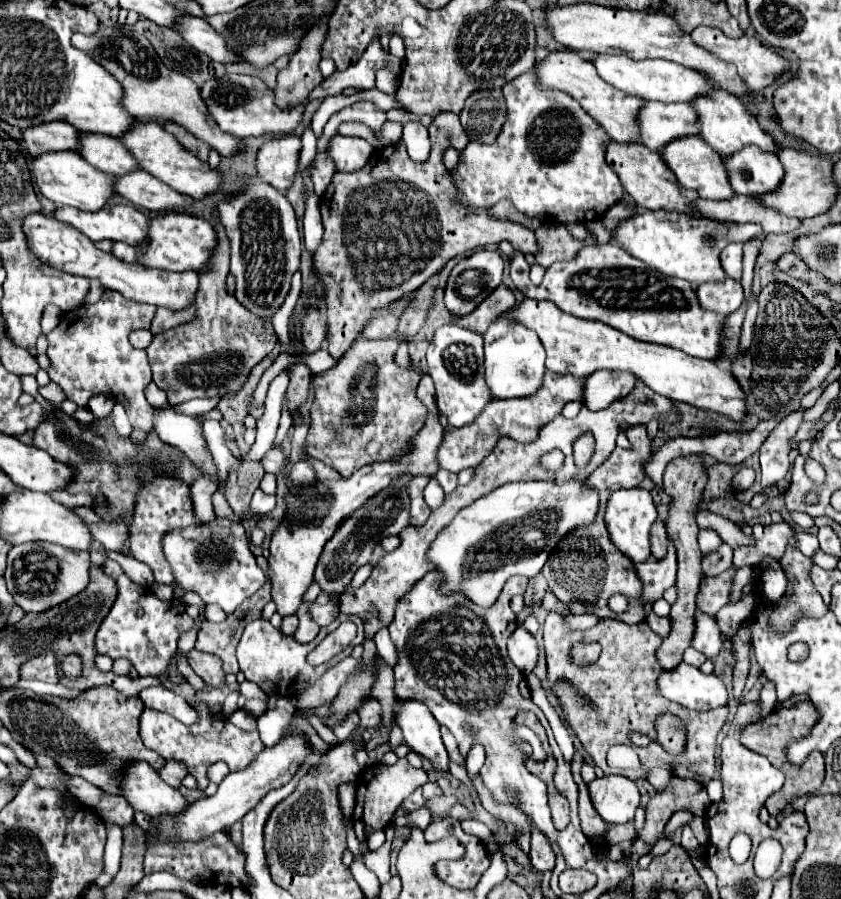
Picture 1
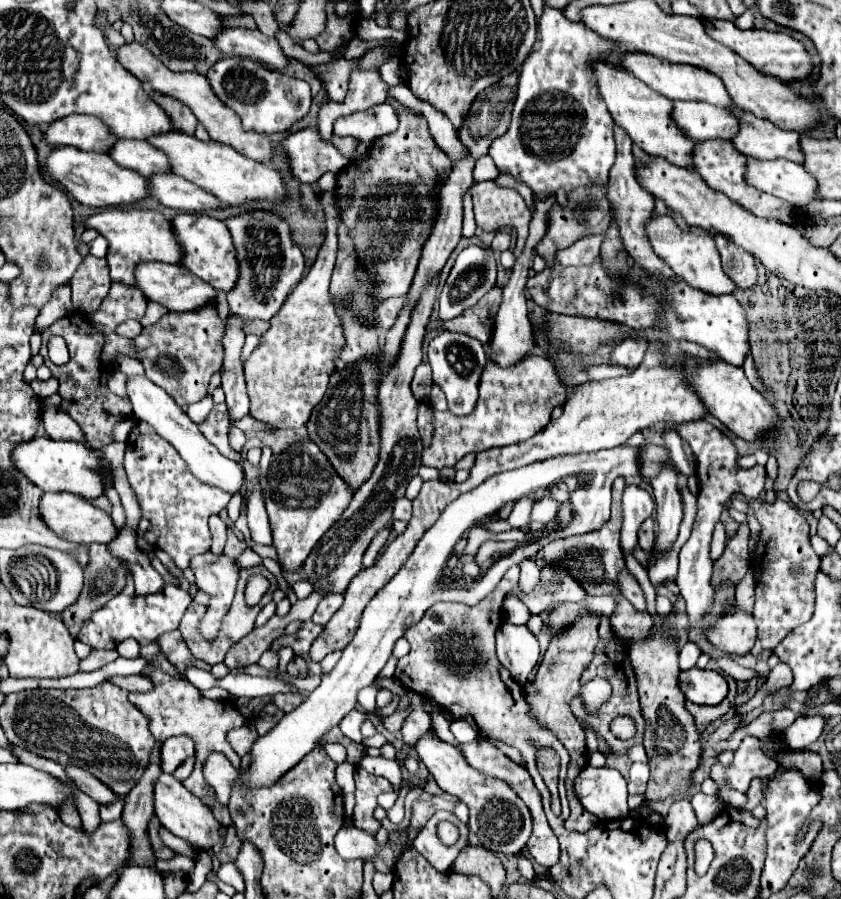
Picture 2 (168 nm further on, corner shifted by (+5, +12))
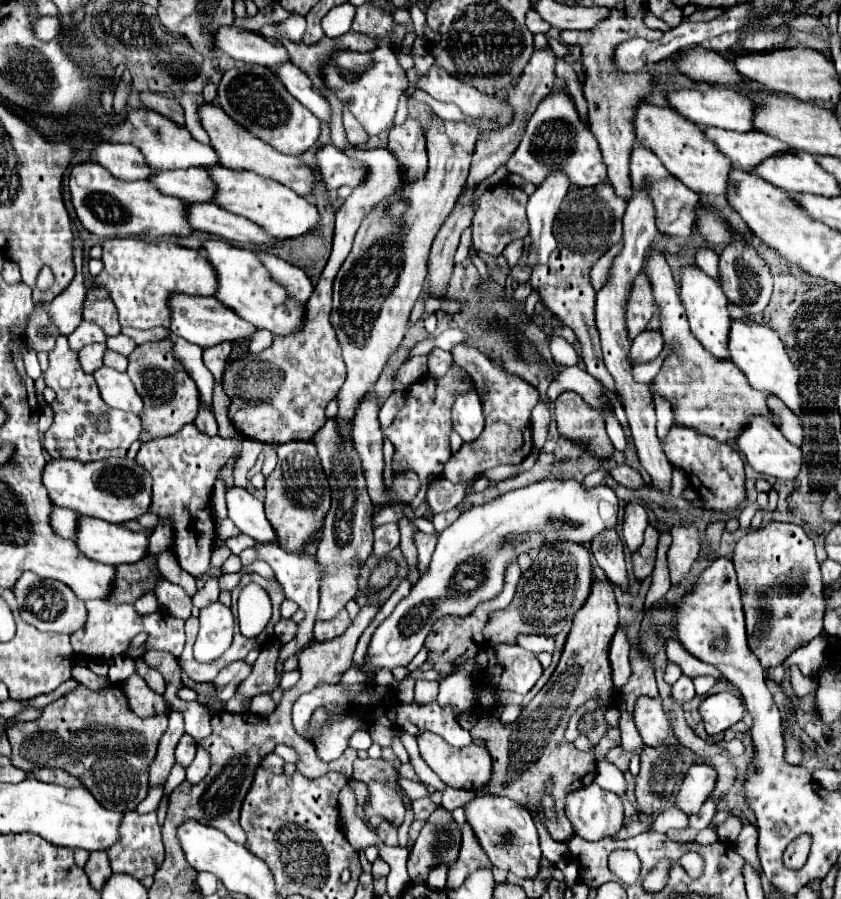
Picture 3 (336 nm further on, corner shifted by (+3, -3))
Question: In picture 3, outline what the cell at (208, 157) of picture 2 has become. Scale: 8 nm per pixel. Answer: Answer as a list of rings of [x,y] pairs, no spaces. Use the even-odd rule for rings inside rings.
[[[222,165],[208,169],[208,173],[214,179],[214,183],[218,185],[214,203],[224,207],[226,211],[232,211],[236,215],[242,215],[242,217],[254,221],[272,237],[292,239],[292,237],[300,237],[310,231],[316,231],[320,227],[320,213],[318,213],[316,205],[310,199],[294,193],[290,187],[284,187],[266,177],[258,177],[256,173],[232,171]]]

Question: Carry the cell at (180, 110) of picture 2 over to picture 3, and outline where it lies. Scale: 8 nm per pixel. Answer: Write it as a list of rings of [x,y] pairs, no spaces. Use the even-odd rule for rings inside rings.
[[[144,91],[144,93],[140,93],[140,101],[146,109],[156,111],[160,115],[166,115],[168,119],[174,119],[174,123],[184,125],[184,111],[182,111],[182,105],[176,99],[164,97],[164,95],[158,95],[158,93],[152,93],[152,91]]]

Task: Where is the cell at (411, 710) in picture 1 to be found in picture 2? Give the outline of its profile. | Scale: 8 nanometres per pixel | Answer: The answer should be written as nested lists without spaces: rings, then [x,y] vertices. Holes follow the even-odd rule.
[[[432,730],[424,732],[416,742],[416,754],[426,764],[426,768],[436,778],[438,786],[454,796],[458,796],[462,802],[470,808],[470,830],[476,834],[480,844],[492,852],[504,852],[504,854],[518,854],[532,832],[532,818],[526,808],[526,804],[518,798],[518,794],[502,780],[484,776],[482,772],[476,772],[464,756],[450,744],[442,742]]]

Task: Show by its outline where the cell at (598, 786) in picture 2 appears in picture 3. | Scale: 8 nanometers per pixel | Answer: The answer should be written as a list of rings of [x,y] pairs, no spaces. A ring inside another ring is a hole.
[[[590,783],[566,797],[566,817],[574,827],[574,835],[588,841],[612,837],[624,825],[620,797],[604,791],[596,783]]]

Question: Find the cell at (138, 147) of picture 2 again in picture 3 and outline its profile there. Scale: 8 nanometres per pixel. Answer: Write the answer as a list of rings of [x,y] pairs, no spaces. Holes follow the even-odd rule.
[[[178,169],[178,171],[156,171],[150,181],[166,195],[184,199],[188,203],[212,203],[218,191],[206,169]]]

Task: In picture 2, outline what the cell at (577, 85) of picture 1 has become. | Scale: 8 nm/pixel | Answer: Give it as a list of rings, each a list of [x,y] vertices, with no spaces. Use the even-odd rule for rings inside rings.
[[[592,62],[590,64],[594,80],[596,80],[596,88],[600,92],[600,96],[606,102],[608,112],[612,114],[614,122],[620,124],[620,128],[624,128],[624,132],[628,132],[630,140],[640,146],[646,154],[654,154],[654,156],[662,156],[668,162],[682,166],[682,168],[690,168],[690,152],[694,142],[684,136],[676,124],[672,122],[670,114],[672,114],[672,102],[664,96],[660,96],[658,92],[654,92],[652,88],[648,88],[648,84],[644,84],[642,80],[638,80],[636,76],[632,76],[626,70],[618,70],[610,64],[604,62]]]

